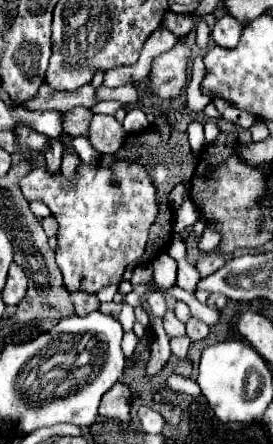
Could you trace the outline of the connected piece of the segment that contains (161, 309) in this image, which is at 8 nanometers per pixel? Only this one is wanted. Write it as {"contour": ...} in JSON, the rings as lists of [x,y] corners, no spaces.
{"contour":[[[150,292],[148,294],[148,306],[150,306],[150,314],[152,320],[162,318],[166,312],[166,304],[164,304],[164,294],[162,292]]]}

